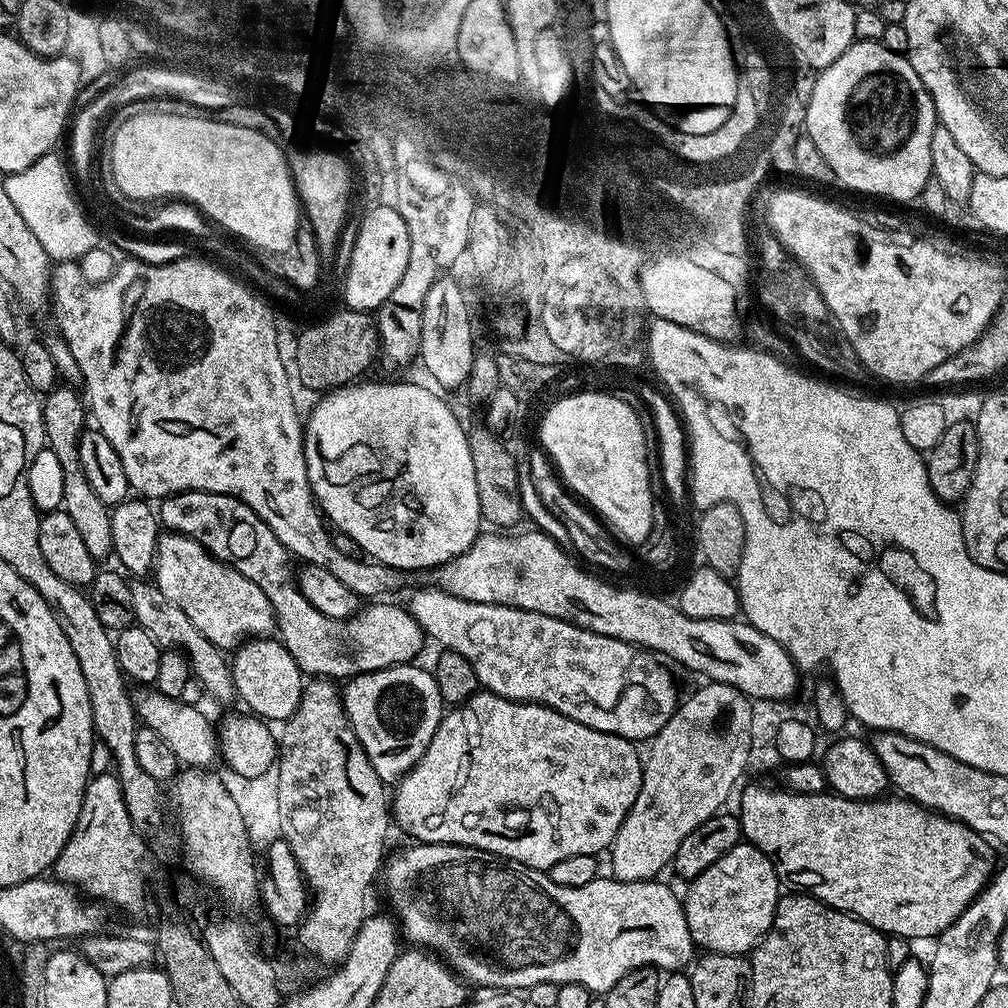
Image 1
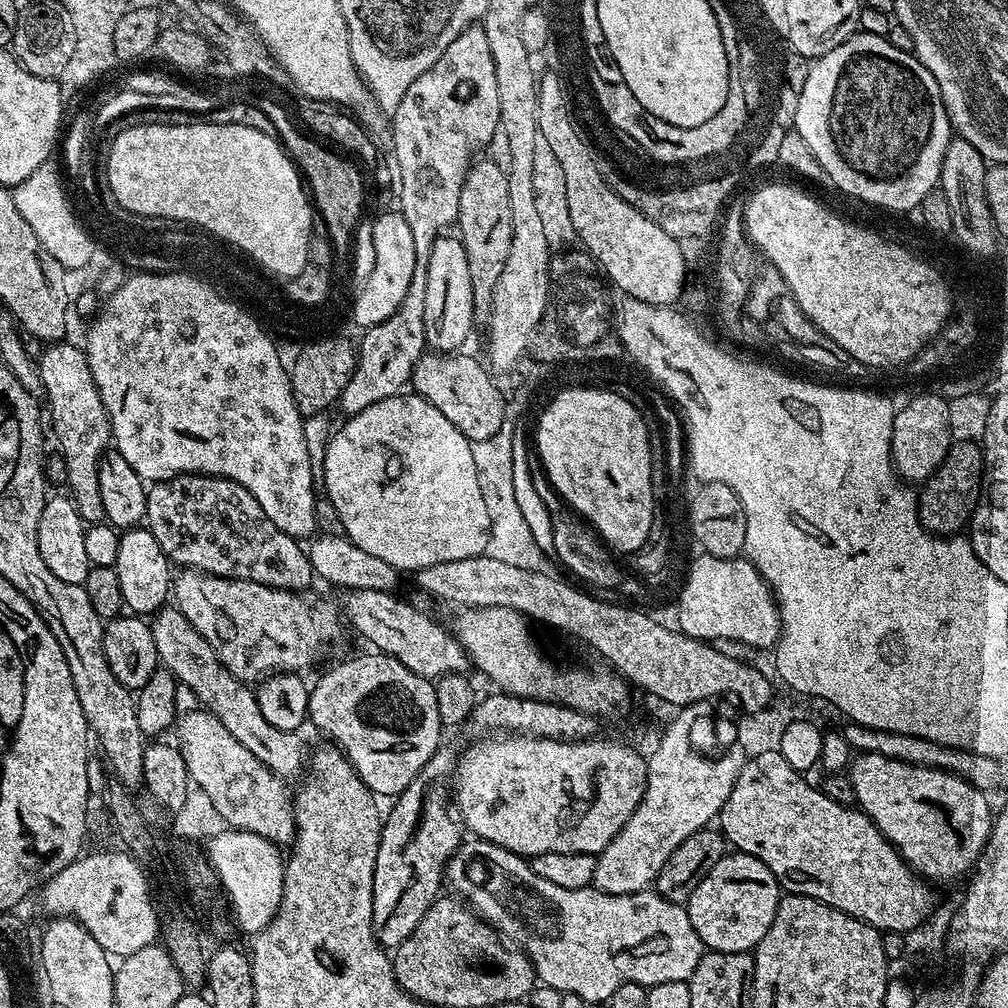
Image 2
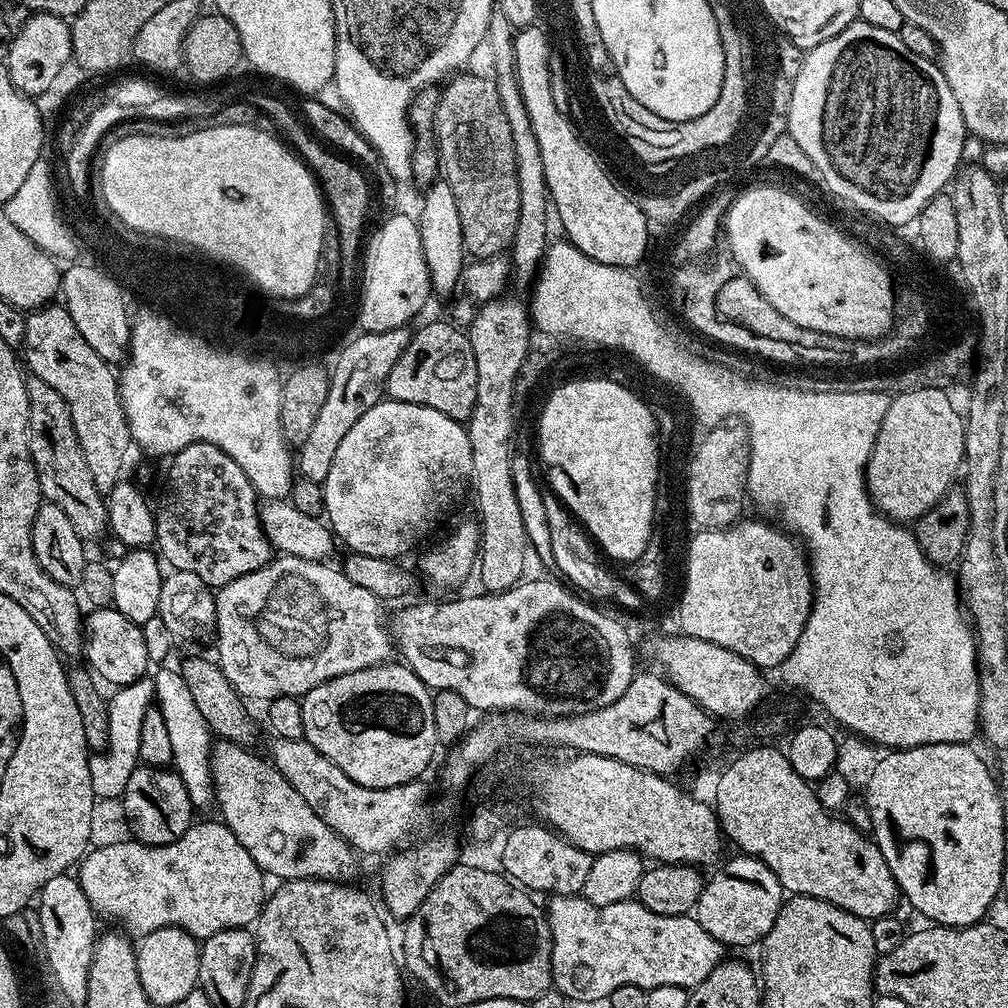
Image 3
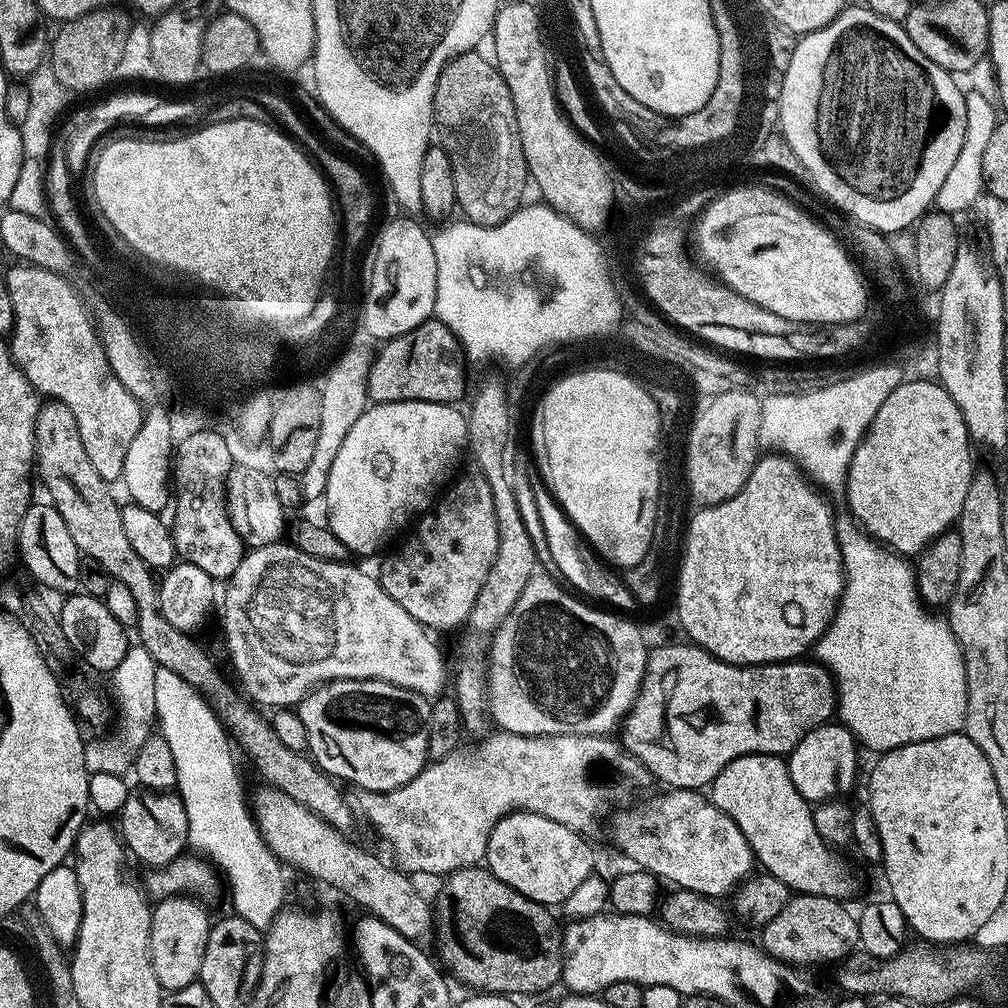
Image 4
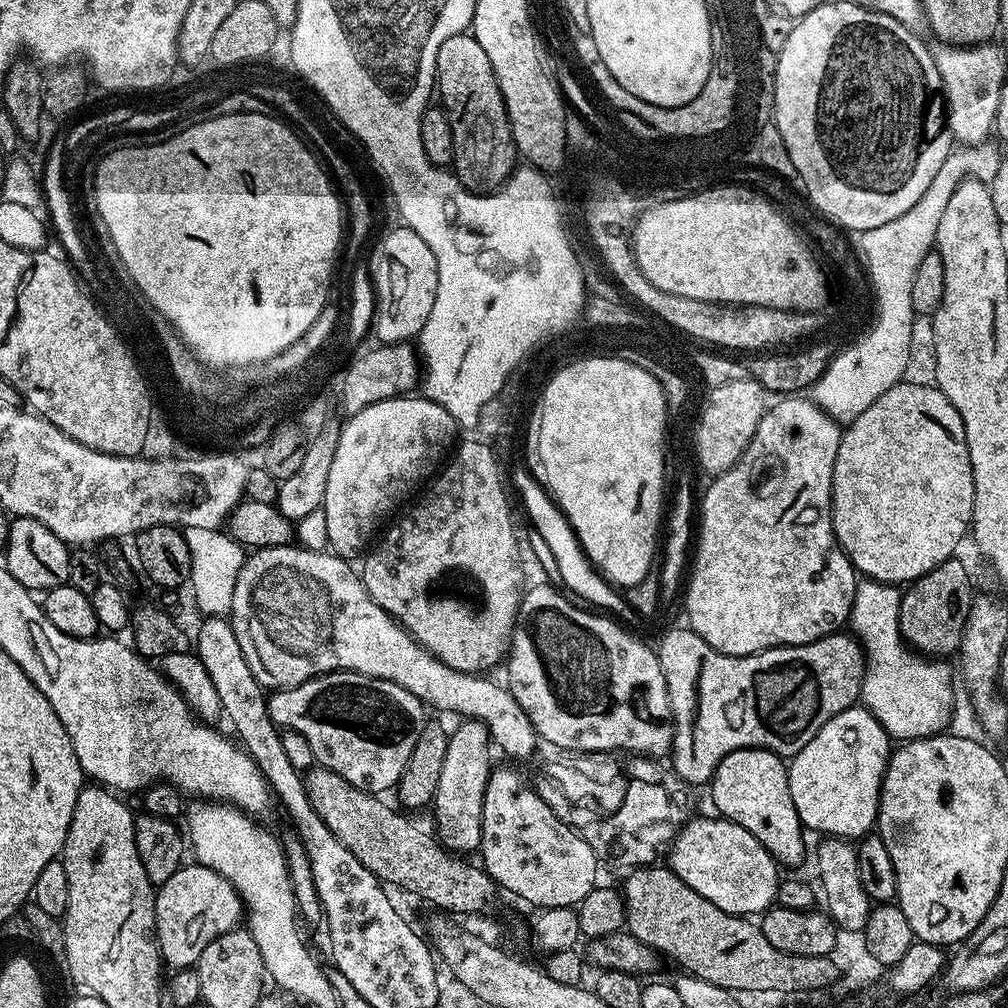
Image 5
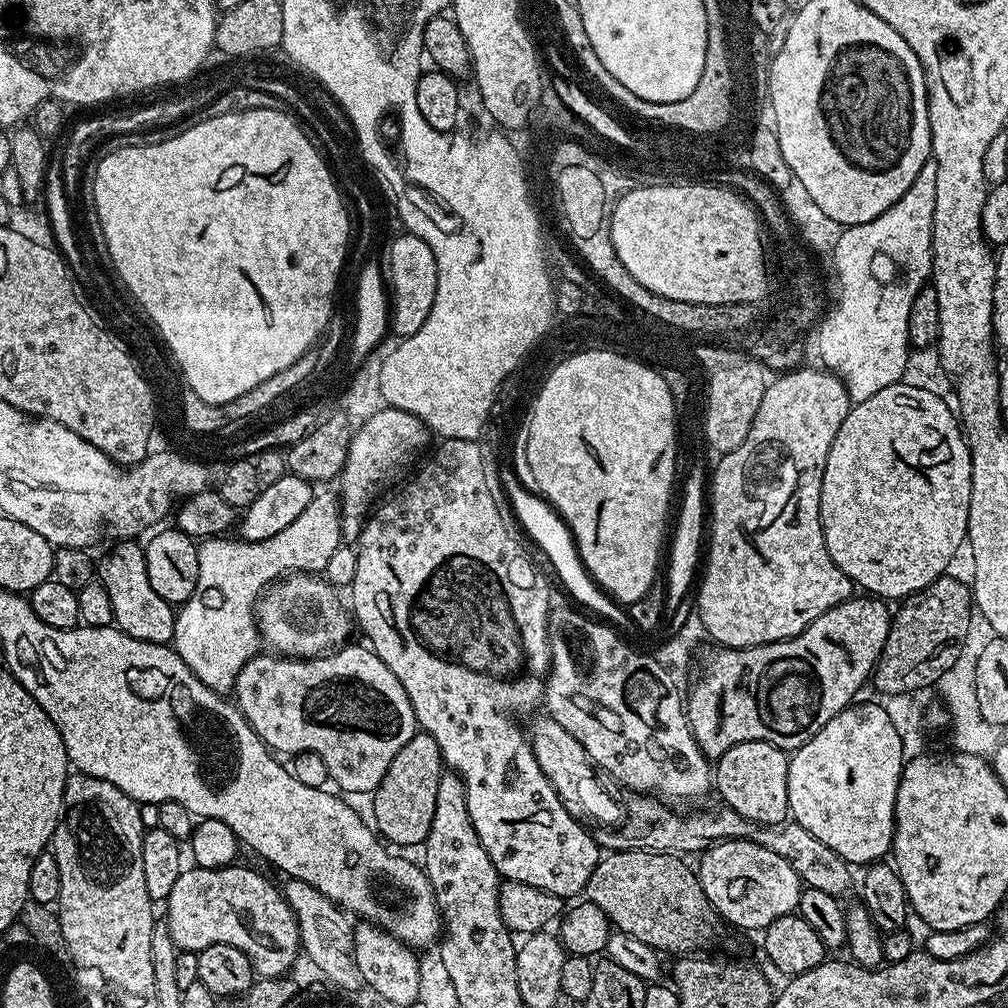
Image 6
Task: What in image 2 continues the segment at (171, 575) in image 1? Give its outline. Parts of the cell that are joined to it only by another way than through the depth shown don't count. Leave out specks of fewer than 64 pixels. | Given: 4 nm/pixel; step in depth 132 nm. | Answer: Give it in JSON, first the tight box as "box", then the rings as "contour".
{"box":[174,568,342,682],"contour":[[[184,568],[177,571],[174,576],[174,604],[180,609],[180,613],[190,622],[190,626],[194,626],[194,630],[198,630],[198,634],[202,634],[202,638],[206,638],[206,642],[210,642],[210,646],[218,654],[218,658],[226,668],[230,670],[230,674],[234,674],[239,680],[245,682],[256,682],[261,678],[278,672],[295,672],[303,673],[303,668],[308,668],[311,664],[316,664],[324,656],[324,651],[335,642],[340,636],[340,624],[342,625],[342,616],[339,611],[336,612],[324,600],[319,600],[313,593],[308,590],[299,592],[288,592],[285,588],[271,588],[265,584],[258,582],[250,582],[249,580],[228,580],[224,576],[212,576],[209,572],[200,572],[196,568]]]}

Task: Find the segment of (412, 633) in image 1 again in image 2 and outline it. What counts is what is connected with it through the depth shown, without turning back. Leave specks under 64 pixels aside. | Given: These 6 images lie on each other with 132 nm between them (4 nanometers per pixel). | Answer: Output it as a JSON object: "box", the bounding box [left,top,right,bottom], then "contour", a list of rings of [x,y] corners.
{"box":[146,473,313,592],"contour":[[[184,473],[153,483],[147,489],[147,494],[146,526],[154,534],[154,538],[158,538],[158,546],[162,546],[173,565],[196,568],[200,572],[209,572],[212,576],[224,576],[228,580],[249,580],[271,588],[285,588],[288,592],[299,592],[313,587],[312,563],[308,560],[307,551],[302,547],[301,541],[278,530],[278,526],[274,526],[274,522],[266,518],[266,510],[258,506],[254,494],[250,494],[250,490],[246,490],[238,482],[223,476]]]}

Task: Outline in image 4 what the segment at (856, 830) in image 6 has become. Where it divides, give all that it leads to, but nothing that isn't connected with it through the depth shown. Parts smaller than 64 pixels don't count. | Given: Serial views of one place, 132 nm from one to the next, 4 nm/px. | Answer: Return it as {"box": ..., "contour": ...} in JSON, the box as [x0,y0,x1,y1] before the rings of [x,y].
{"box":[787,722,858,802],"contour":[[[839,722],[820,724],[798,746],[787,753],[788,773],[802,798],[809,802],[823,802],[840,794],[848,794],[856,780],[856,748],[858,741],[849,728]]]}

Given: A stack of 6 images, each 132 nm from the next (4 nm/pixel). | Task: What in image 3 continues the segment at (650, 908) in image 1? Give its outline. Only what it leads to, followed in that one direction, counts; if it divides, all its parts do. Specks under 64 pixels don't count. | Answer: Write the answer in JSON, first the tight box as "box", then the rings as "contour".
{"box":[546,894,722,1001],"contour":[[[580,894],[554,896],[547,902],[549,904],[546,904],[546,915],[550,926],[550,934],[552,935],[552,983],[557,990],[568,997],[569,1001],[576,999],[606,999],[611,992],[618,990],[618,986],[626,986],[627,984],[646,989],[657,988],[658,986],[682,986],[691,990],[697,988],[706,978],[706,974],[710,974],[710,970],[714,970],[714,966],[718,966],[722,959],[721,944],[710,934],[706,934],[706,930],[702,930],[702,926],[696,921],[695,915],[692,914],[687,916],[654,914],[650,910],[646,910],[646,906],[642,906],[639,900],[635,898],[614,902],[610,906],[594,906]]]}

